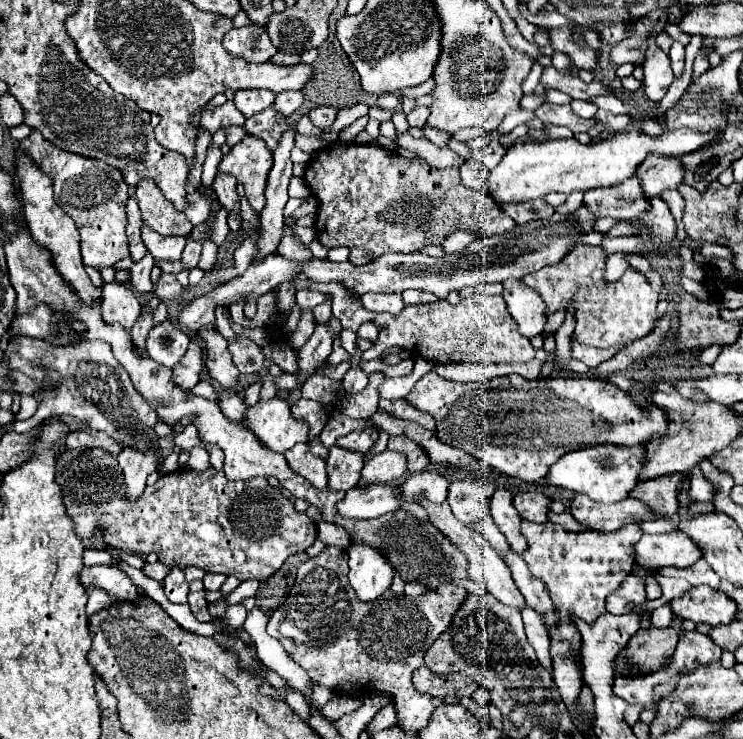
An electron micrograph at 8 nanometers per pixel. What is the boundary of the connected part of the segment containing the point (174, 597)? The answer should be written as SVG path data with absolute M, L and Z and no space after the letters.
M168 565L168 577L164 577L164 591L172 603L188 601L188 593L190 593L188 581L184 579L184 573L174 565Z

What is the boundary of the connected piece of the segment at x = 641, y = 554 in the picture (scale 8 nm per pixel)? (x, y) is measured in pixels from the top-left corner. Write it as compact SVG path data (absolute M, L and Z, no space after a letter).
M670 531L642 535L642 539L634 545L634 557L640 567L660 569L666 565L690 567L702 559L702 553L684 531Z

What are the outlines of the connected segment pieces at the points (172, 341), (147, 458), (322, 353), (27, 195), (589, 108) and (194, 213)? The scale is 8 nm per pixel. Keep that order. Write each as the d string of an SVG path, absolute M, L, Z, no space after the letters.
M168 317L160 325L150 327L146 351L154 361L160 361L166 367L174 367L186 353L188 343L190 343L188 333Z
M122 449L116 457L118 465L126 479L126 501L136 501L140 493L144 493L146 477L156 471L156 457L154 453L140 453L136 449Z
M330 317L328 323L318 323L312 337L306 341L306 345L298 351L298 367L300 367L300 383L304 383L304 379L308 375L314 373L314 367L322 361L328 359L330 351L332 351L332 341L334 337L342 331L342 325L336 317Z
M24 153L16 155L16 173L14 175L20 185L24 217L26 217L32 237L52 253L52 261L54 261L56 269L60 271L60 275L78 291L78 295L86 303L90 303L92 299L102 299L102 289L94 287L90 283L90 277L84 271L82 257L80 257L80 245L78 245L78 229L76 229L74 221L54 203L52 179L48 179L48 175L42 169L36 169L36 165L32 165L32 161L28 161L28 157L24 157Z
M572 100L570 107L572 107L572 111L574 111L578 117L588 117L588 119L594 117L596 111L598 111L598 107L596 107L592 101Z
M188 176L186 179L186 191L188 191L187 199L190 206L184 209L184 214L193 226L197 226L207 219L208 213L210 213L210 203L192 187Z

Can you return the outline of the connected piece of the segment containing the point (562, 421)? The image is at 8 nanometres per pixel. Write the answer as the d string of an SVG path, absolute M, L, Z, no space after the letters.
M430 371L416 381L406 399L436 419L436 435L442 443L464 449L524 483L544 481L548 465L554 465L564 453L596 443L644 447L652 435L668 427L668 413L662 407L640 405L628 391L600 379L538 377L530 381L520 375L504 375L488 383L458 383Z

